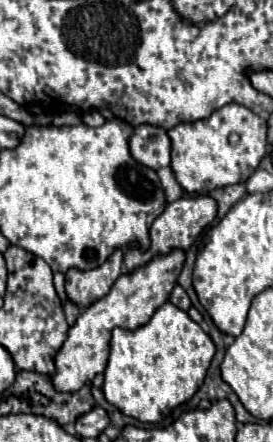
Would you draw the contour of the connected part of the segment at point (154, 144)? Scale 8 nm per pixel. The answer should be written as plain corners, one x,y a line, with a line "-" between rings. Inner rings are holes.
137,126
129,148
133,158
147,168
157,170
161,166
169,166
171,140
165,130
159,130
155,126

